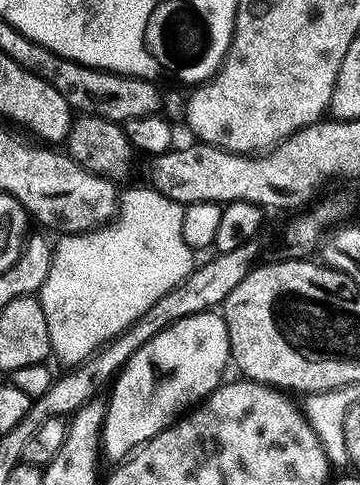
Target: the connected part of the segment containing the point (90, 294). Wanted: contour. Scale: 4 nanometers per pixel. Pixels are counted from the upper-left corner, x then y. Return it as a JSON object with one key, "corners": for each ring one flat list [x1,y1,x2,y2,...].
{"corners":[[154,187,131,189,119,199,117,216,89,233,63,235,51,254,51,266,43,288,38,292,45,320,49,322,51,352,67,364,78,367,91,360,103,346,120,337,149,307,165,299,197,268,196,254,182,233,184,206,158,193]]}

